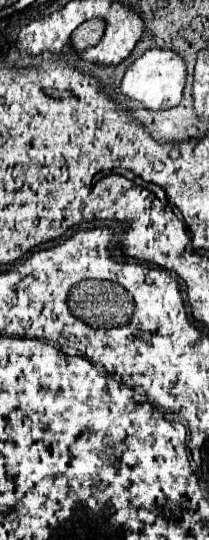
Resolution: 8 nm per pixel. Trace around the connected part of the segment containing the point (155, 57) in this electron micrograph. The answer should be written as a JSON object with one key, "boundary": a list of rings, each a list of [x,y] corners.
{"boundary":[[[148,49],[144,51],[126,71],[124,79],[122,79],[122,93],[142,105],[148,107],[148,111],[158,111],[158,109],[170,109],[170,107],[176,107],[180,101],[182,101],[182,91],[184,91],[184,85],[186,85],[186,61],[174,51],[174,49]]]}

